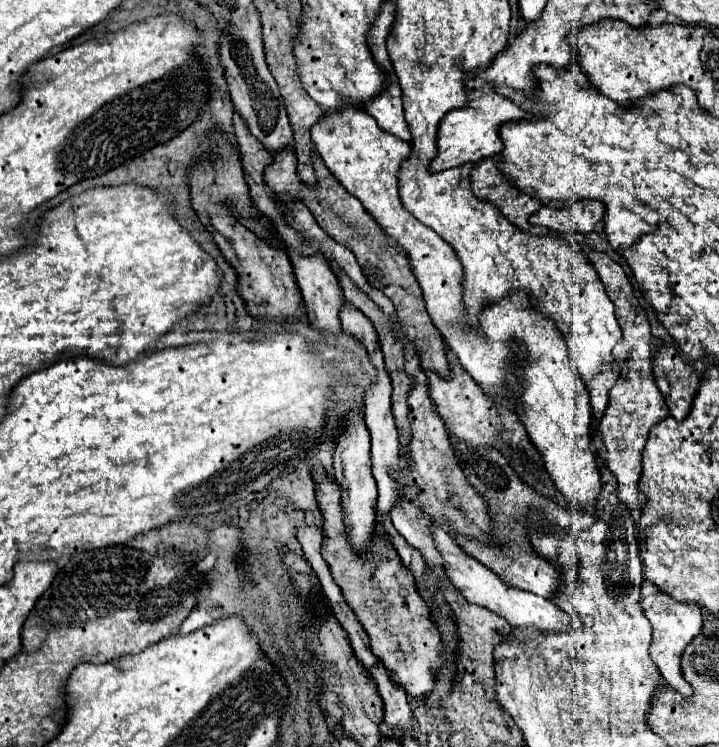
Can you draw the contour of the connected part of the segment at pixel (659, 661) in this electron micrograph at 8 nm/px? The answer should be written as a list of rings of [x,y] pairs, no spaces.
[[[666,593],[646,597],[640,605],[642,605],[644,615],[648,617],[648,621],[652,625],[652,645],[650,645],[652,655],[650,657],[658,665],[664,681],[668,681],[670,687],[676,687],[676,691],[682,697],[690,697],[694,691],[682,675],[682,653],[684,653],[686,645],[690,645],[692,639],[696,635],[700,635],[700,629],[702,629],[700,607],[694,605],[694,603],[680,603],[676,599],[670,599]]]

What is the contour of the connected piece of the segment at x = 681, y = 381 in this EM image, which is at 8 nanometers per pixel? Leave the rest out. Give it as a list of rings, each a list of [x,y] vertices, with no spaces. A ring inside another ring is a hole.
[[[668,347],[658,351],[658,359],[652,365],[658,387],[668,403],[670,415],[676,421],[684,421],[692,409],[694,395],[698,393],[700,379],[676,349]]]

